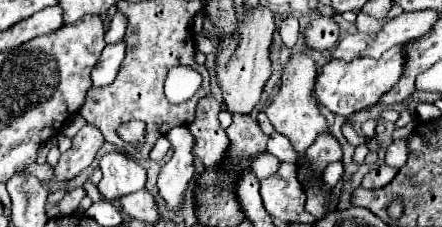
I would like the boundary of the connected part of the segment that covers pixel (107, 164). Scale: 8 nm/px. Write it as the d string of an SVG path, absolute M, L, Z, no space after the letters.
M121 152L105 154L101 158L101 172L103 178L97 188L109 202L117 202L121 196L141 190L147 178L145 170L135 160L129 160Z

